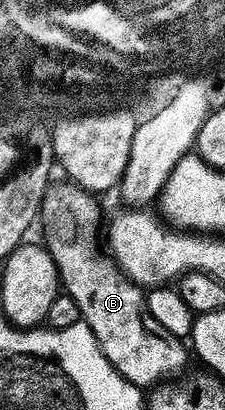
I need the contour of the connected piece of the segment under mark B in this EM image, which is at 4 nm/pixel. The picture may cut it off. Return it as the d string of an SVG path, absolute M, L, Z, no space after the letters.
M63 180L60 186L53 186L44 193L43 201L39 203L37 222L39 226L43 225L42 241L59 270L59 280L66 297L77 304L80 319L93 332L105 360L109 360L112 368L126 382L140 388L154 387L154 382L159 382L170 374L181 373L187 362L187 354L189 358L188 347L161 327L152 325L145 309L144 291L123 277L106 253L99 254L99 246L95 243L95 233L99 230L99 206L95 203L98 201L88 191L70 181Z

